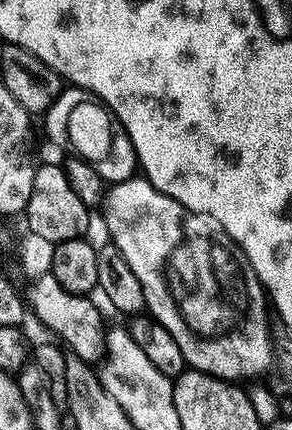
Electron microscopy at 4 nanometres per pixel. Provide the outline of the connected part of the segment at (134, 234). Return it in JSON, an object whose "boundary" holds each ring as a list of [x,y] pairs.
{"boundary":[[[135,176],[115,182],[105,191],[104,211],[106,210],[106,230],[110,233],[109,241],[128,260],[128,268],[132,268],[136,280],[140,280],[140,288],[144,288],[144,300],[149,317],[159,322],[176,340],[180,352],[184,356],[187,367],[196,369],[202,374],[210,374],[227,384],[238,384],[241,378],[254,378],[266,369],[271,369],[275,361],[272,334],[230,334],[230,338],[222,338],[222,346],[206,346],[206,342],[182,342],[182,314],[178,314],[178,306],[174,306],[174,294],[162,294],[162,298],[154,298],[154,290],[166,290],[166,286],[154,286],[158,282],[158,266],[162,266],[162,258],[154,258],[158,250],[170,250],[174,242],[178,242],[178,209],[179,202],[172,200],[167,194],[161,194],[145,177]]]}

